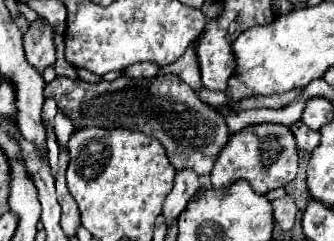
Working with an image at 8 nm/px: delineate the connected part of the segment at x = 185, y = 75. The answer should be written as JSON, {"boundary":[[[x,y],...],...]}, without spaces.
{"boundary":[[[192,42],[188,46],[188,50],[184,52],[182,58],[178,58],[174,64],[168,64],[161,68],[157,74],[176,74],[180,76],[184,82],[188,82],[188,86],[192,86],[194,92],[198,92],[202,88],[202,82],[200,82],[200,66],[196,62],[196,50],[194,50],[196,42]]]}

